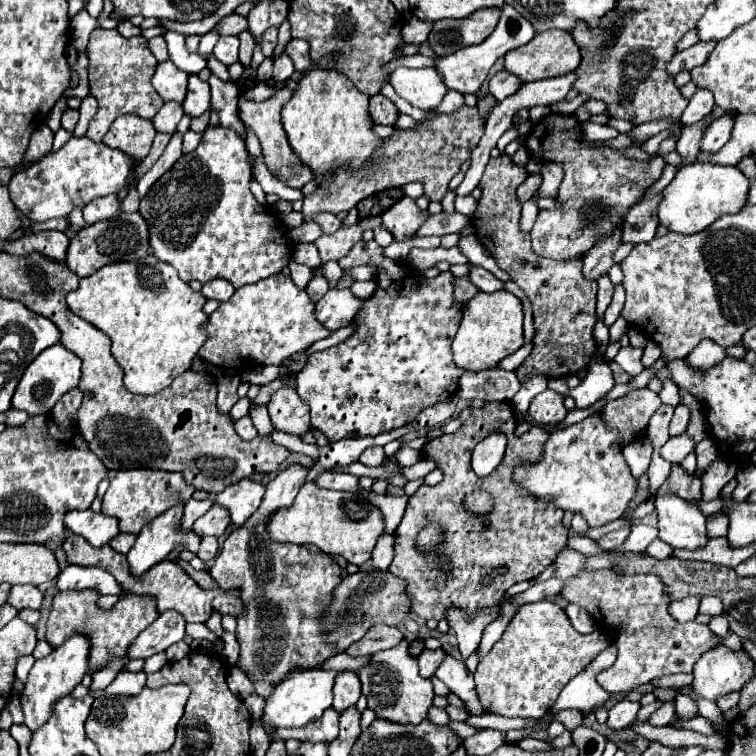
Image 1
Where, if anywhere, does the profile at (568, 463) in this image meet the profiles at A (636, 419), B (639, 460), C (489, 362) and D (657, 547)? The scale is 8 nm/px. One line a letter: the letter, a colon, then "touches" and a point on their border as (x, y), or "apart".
A: touches (609, 430)
B: touches (628, 465)
C: apart
D: apart

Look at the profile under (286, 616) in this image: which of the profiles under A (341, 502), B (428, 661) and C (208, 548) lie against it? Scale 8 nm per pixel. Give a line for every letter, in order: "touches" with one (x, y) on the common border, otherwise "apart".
A: touches (277, 512)
B: apart
C: touches (216, 555)

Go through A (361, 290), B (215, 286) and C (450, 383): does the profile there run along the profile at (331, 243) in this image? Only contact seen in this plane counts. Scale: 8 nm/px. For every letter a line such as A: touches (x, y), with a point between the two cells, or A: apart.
A: apart
B: apart
C: touches (350, 249)

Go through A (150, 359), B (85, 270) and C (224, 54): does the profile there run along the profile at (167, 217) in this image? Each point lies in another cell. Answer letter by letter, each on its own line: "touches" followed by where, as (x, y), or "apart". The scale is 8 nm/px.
A: touches (172, 266)
B: touches (148, 230)
C: apart

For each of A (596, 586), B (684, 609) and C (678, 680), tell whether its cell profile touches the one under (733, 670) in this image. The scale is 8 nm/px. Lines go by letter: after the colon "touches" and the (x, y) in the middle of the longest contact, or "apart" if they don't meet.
A: touches (702, 653)
B: apart
C: touches (694, 678)

